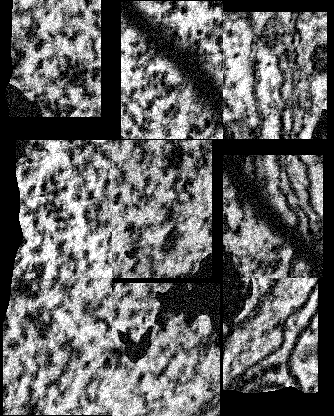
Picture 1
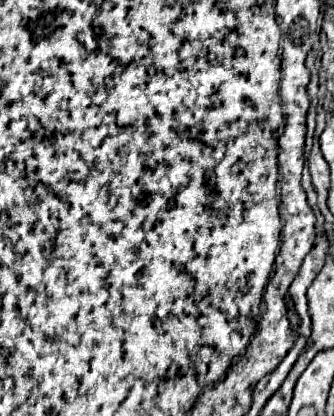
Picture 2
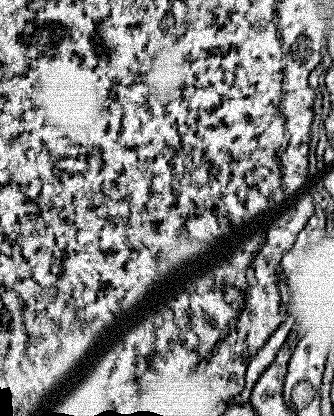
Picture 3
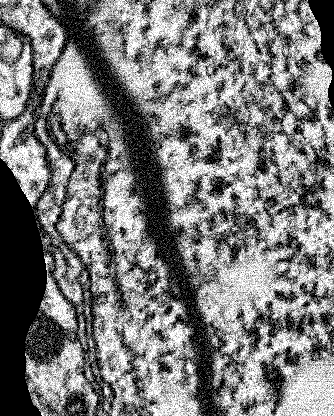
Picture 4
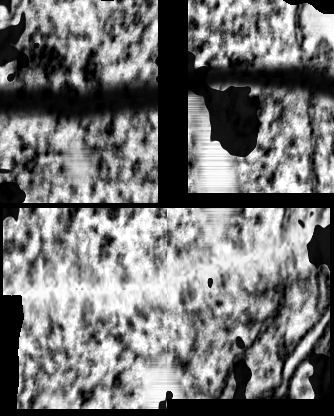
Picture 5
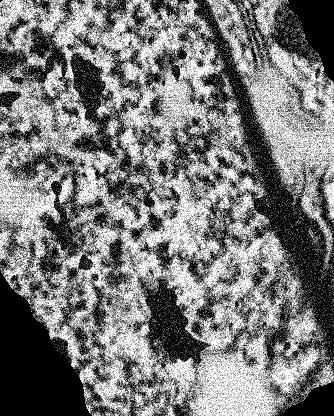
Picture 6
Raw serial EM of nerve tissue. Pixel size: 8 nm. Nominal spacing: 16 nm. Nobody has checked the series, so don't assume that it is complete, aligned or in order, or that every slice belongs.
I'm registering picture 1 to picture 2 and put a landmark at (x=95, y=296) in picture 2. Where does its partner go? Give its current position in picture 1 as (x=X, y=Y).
(x=123, y=262)

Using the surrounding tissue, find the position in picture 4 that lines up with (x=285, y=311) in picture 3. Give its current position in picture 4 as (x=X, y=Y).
(x=53, y=119)

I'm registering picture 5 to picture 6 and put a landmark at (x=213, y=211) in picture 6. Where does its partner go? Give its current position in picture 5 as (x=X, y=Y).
(x=164, y=235)

